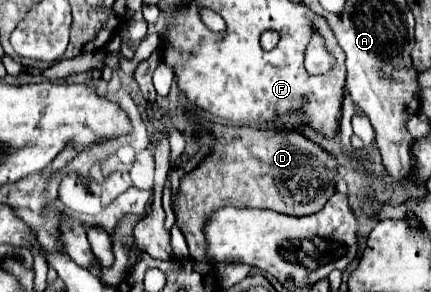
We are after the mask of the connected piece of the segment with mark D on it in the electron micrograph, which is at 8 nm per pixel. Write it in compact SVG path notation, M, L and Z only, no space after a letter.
M200 123L202 129L208 129L212 135L214 135L214 147L212 151L204 157L204 163L198 163L198 167L194 167L190 173L184 173L182 179L180 179L180 187L178 187L178 193L174 195L174 215L176 215L176 223L182 231L182 235L186 237L186 243L190 247L190 255L192 259L196 261L210 261L210 257L206 255L206 241L204 241L204 233L200 231L202 229L202 223L204 219L224 207L224 205L238 205L238 207L256 207L256 209L272 209L272 211L296 211L298 217L302 215L312 215L316 211L320 211L324 207L324 203L336 193L336 183L334 183L334 177L338 175L338 161L336 157L332 157L326 149L318 147L316 143L304 139L302 133L298 133L296 129L290 129L290 131L256 131L256 129L248 129L248 127L232 127L232 125L220 125L220 123Z

